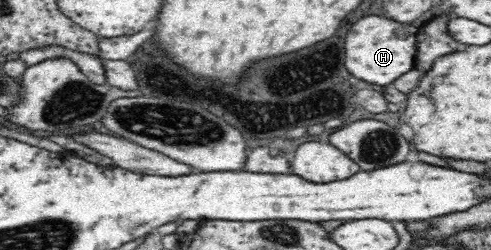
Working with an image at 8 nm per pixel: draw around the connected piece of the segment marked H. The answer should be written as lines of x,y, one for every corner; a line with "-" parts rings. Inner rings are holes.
363,16
357,20
345,38
345,66
357,80
379,84
391,84
399,76
409,72
415,64
415,38
417,27
402,23
387,16

